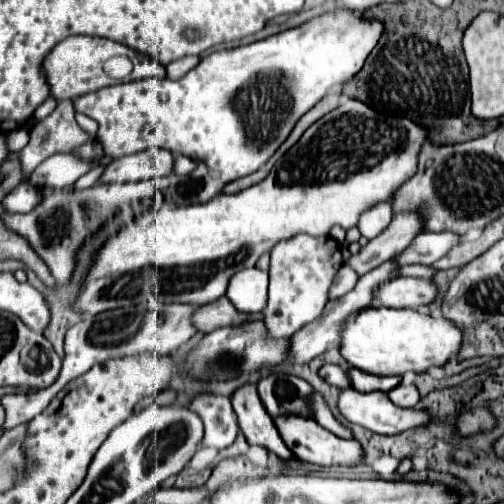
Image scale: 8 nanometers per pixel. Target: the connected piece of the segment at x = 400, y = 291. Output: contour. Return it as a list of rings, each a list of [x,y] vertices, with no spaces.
[[[397,277],[377,289],[375,305],[417,309],[421,305],[431,305],[437,297],[439,287],[433,281],[415,277]]]

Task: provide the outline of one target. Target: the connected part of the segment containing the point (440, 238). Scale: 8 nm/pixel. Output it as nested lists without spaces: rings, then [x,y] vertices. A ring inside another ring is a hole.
[[[425,231],[413,239],[413,243],[397,255],[399,265],[433,265],[441,257],[445,257],[463,237],[451,231],[441,231],[441,233],[431,233]]]

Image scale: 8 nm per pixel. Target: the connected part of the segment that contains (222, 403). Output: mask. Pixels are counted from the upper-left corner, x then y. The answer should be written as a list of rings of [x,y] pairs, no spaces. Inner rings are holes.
[[[199,393],[193,397],[189,407],[195,413],[199,413],[199,417],[205,423],[205,437],[201,441],[203,447],[225,449],[235,441],[239,425],[235,421],[235,413],[227,397],[213,393]]]

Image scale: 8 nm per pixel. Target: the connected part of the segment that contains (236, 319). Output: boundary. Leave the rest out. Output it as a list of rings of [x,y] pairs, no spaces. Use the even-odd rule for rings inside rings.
[[[219,297],[213,303],[201,305],[193,315],[193,323],[201,333],[211,333],[221,325],[243,325],[247,315],[233,309],[233,303],[227,297]]]

